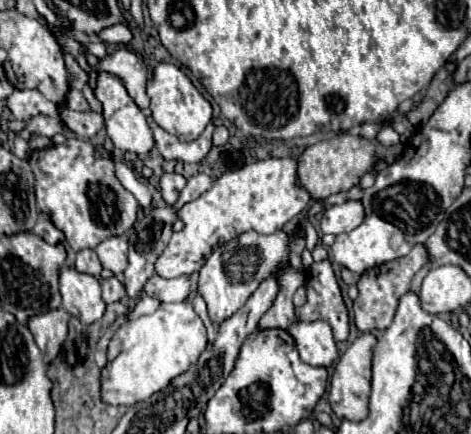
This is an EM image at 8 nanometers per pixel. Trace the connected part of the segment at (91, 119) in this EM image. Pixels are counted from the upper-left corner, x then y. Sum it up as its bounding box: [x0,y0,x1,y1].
[59,107,105,139]

